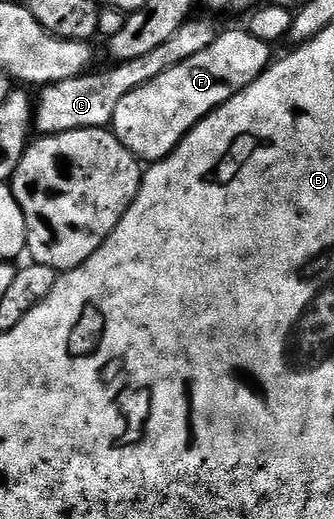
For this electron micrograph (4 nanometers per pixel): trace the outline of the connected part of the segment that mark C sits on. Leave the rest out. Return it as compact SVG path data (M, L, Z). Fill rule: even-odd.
M192 17L169 37L169 41L164 41L157 49L145 53L145 57L137 57L133 61L124 63L116 62L115 67L107 67L104 71L99 71L96 75L84 73L77 77L69 77L69 81L57 81L46 84L43 91L37 95L37 102L33 107L33 127L40 136L56 135L57 133L69 133L73 129L97 129L98 127L110 128L115 122L117 105L121 105L121 100L133 89L153 81L153 77L161 77L165 69L173 69L173 65L181 65L181 61L189 61L189 57L197 57L201 49L209 49L213 41L221 33L211 19L198 19Z

